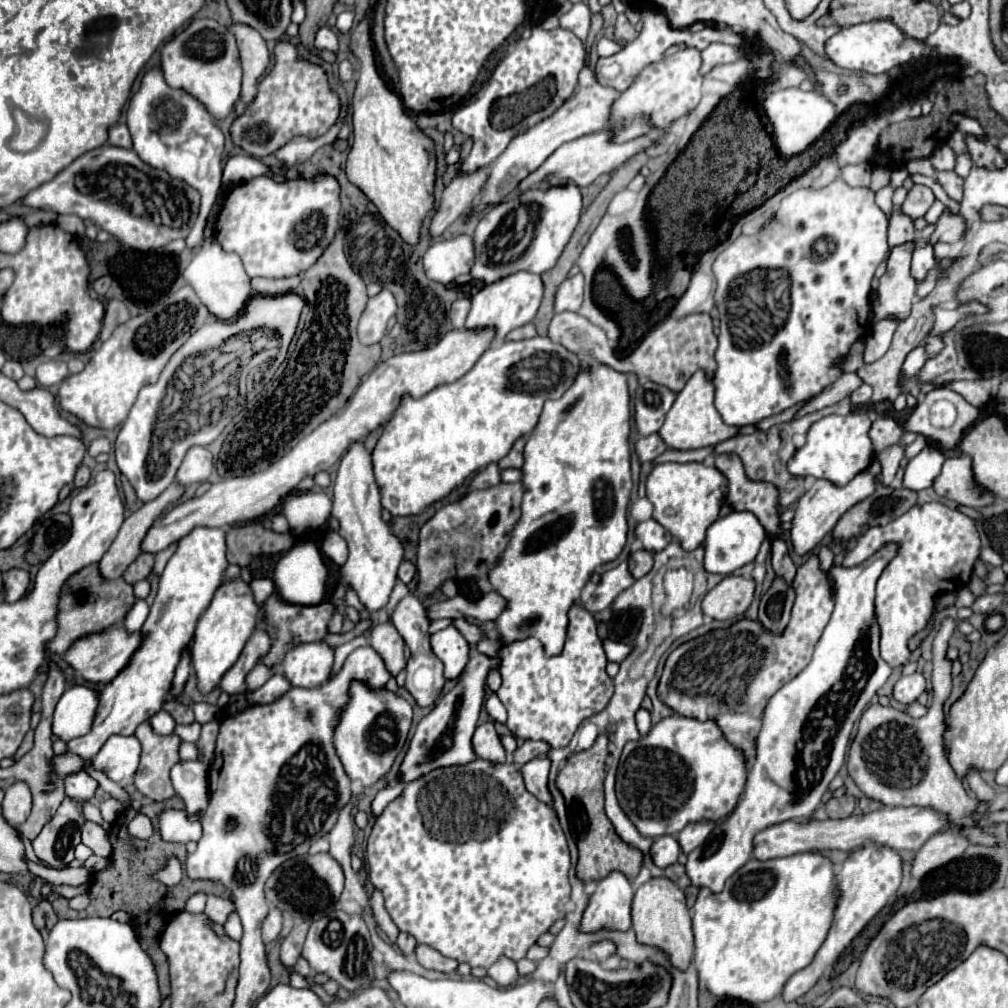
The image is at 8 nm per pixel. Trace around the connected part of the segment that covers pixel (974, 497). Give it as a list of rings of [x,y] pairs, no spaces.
[[[966,454],[946,458],[942,472],[936,476],[932,488],[936,494],[972,508],[984,508],[994,502],[994,496],[990,492],[978,490],[974,486],[972,460]]]

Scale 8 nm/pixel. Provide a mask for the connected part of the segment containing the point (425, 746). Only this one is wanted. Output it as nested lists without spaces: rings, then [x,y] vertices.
[[[476,654],[468,660],[460,682],[440,698],[438,706],[434,706],[416,726],[414,736],[410,740],[410,748],[400,764],[398,780],[412,782],[436,768],[454,766],[454,764],[468,764],[476,760],[472,750],[472,732],[478,722],[480,708],[484,704],[484,686],[488,668],[498,668],[498,658],[486,658],[484,654]]]

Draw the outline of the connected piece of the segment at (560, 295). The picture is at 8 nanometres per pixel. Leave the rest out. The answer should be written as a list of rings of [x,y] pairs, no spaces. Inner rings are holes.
[[[576,274],[568,280],[564,280],[556,292],[556,302],[554,302],[554,310],[556,312],[578,312],[582,306],[582,296],[584,296],[584,278],[582,274]]]

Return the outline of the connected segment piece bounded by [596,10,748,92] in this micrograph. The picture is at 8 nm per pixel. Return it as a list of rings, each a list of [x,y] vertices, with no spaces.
[[[648,10],[642,14],[642,30],[640,30],[640,36],[630,42],[630,44],[624,44],[620,52],[612,54],[612,56],[606,56],[606,58],[598,58],[596,62],[596,78],[602,86],[610,86],[610,88],[616,88],[616,90],[626,90],[626,86],[630,86],[630,82],[634,82],[634,78],[638,78],[638,74],[654,64],[654,62],[660,62],[664,52],[674,46],[674,44],[682,44],[682,46],[694,46],[694,48],[700,48],[704,50],[708,44],[712,42],[722,42],[722,44],[730,44],[730,46],[736,46],[736,48],[744,48],[748,44],[748,38],[742,34],[742,32],[736,32],[732,30],[730,26],[726,24],[716,24],[716,26],[706,26],[702,32],[690,32],[688,28],[682,28],[682,30],[676,30],[668,24],[668,18],[662,14],[662,12],[656,12],[656,10]]]

